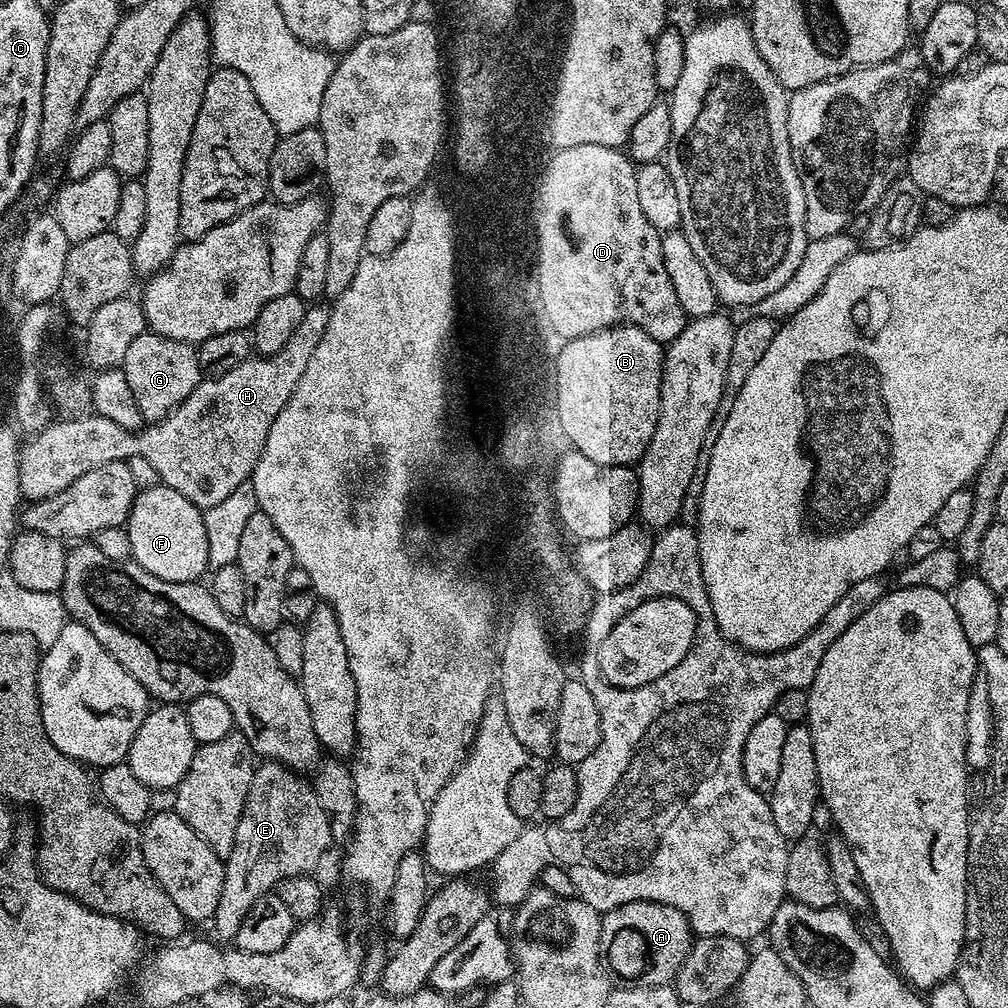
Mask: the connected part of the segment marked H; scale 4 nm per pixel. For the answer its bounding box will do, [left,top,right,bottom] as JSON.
[20,305,331,510]

